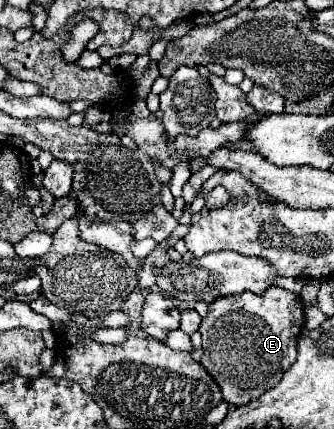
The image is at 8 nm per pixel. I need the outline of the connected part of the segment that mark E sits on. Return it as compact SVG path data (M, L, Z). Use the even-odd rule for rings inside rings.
M270 287L264 295L254 293L240 293L240 295L228 295L216 299L208 307L208 317L202 319L200 335L202 335L202 359L200 363L208 371L208 375L218 383L222 397L230 405L244 405L256 397L260 397L264 391L272 389L276 383L280 383L282 373L288 371L288 367L296 361L296 343L298 335L304 329L304 307L302 299L286 289ZM252 315L264 319L264 321L252 321Z

